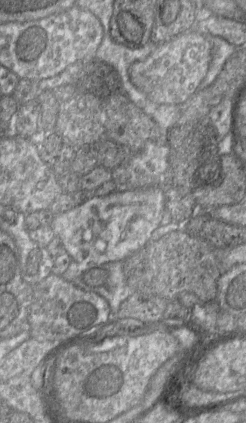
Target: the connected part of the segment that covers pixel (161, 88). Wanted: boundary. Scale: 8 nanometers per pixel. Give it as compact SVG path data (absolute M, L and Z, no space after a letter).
M195 31L184 32L160 44L143 61L134 62L129 75L134 86L157 104L181 105L197 90L211 62L211 43Z

